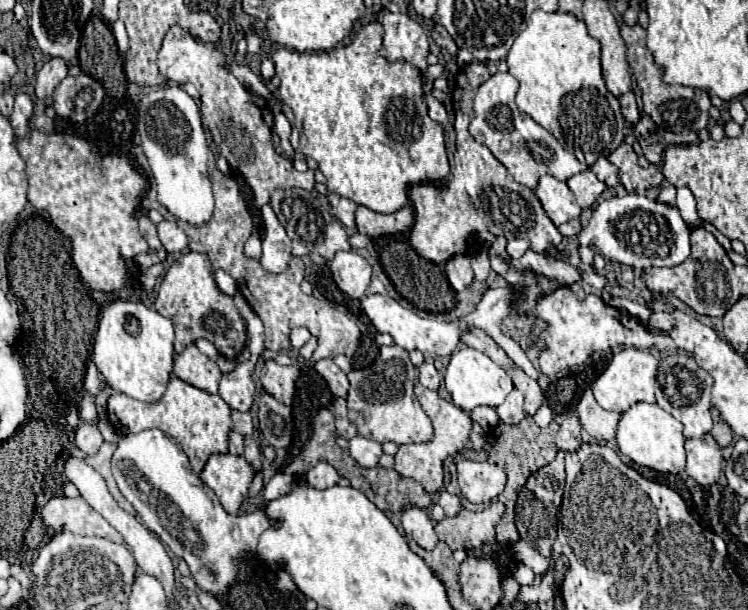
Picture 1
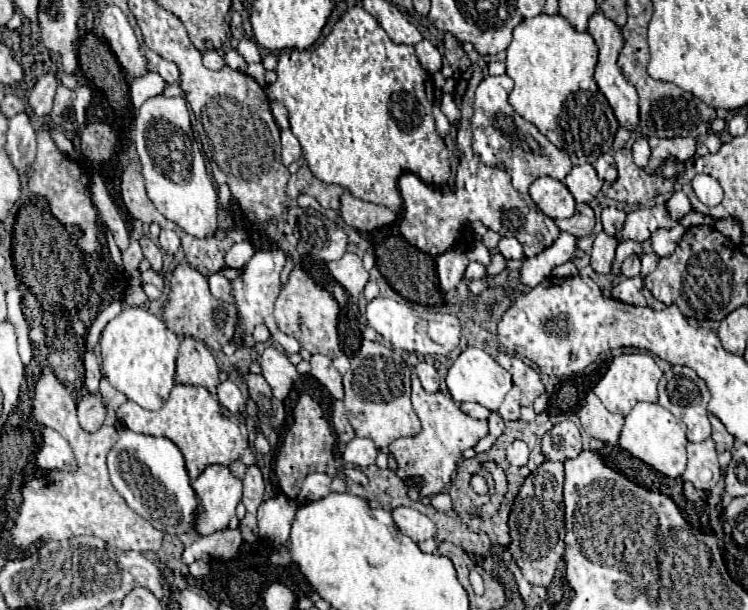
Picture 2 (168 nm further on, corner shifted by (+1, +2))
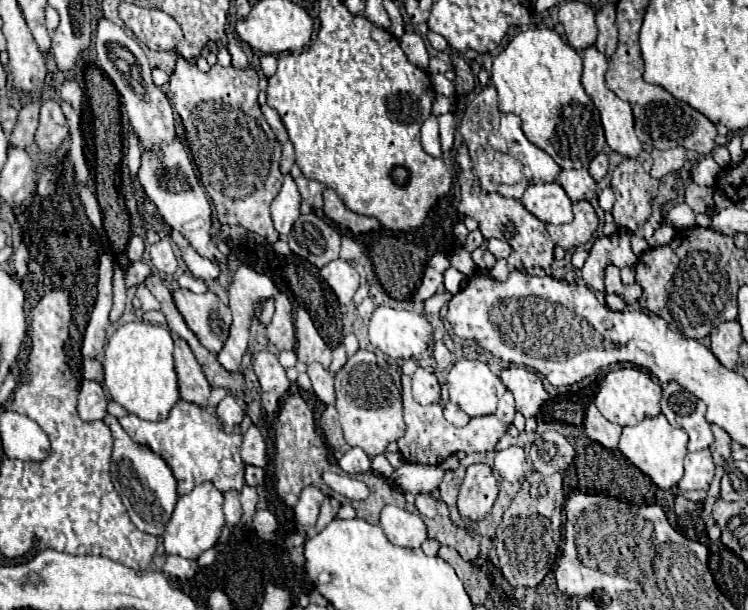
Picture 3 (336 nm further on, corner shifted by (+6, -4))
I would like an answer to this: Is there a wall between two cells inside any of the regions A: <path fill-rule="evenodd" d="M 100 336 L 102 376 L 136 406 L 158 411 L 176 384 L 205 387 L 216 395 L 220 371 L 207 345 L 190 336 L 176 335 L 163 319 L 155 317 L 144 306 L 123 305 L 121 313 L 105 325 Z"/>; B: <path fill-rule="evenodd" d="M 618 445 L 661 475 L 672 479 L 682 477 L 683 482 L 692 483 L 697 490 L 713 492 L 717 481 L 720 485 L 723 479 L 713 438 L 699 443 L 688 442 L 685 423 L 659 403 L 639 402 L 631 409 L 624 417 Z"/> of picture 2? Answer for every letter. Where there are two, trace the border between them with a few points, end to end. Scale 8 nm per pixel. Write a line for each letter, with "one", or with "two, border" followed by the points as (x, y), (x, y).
A: two, border (181, 337), (175, 360), (174, 381), (176, 383)
B: two, border (688, 442), (685, 448), (687, 461), (682, 476)

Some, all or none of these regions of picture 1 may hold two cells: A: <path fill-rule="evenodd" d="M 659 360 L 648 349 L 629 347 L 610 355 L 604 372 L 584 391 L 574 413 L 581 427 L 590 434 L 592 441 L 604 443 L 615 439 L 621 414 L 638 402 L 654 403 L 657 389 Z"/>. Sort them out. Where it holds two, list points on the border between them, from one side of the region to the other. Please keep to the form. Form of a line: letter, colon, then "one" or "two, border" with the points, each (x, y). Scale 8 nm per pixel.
A: two, border (591, 388), (590, 390), (595, 400), (603, 408), (616, 410), (620, 414)

